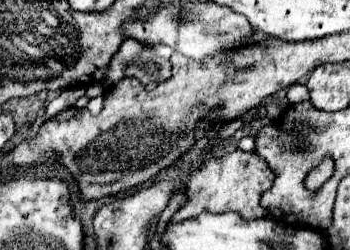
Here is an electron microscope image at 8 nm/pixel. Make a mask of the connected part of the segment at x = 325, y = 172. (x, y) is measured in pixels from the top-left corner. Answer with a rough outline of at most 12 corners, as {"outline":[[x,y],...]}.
{"outline":[[324,157],[308,175],[306,187],[318,191],[334,173],[334,161]]}

